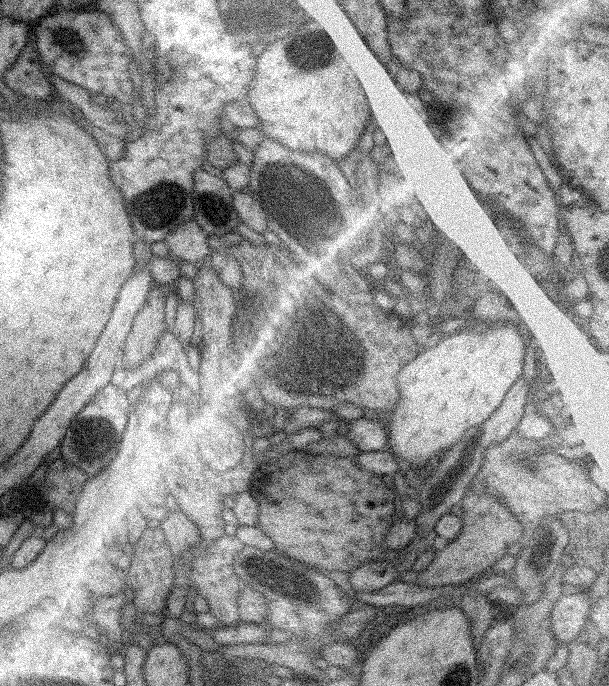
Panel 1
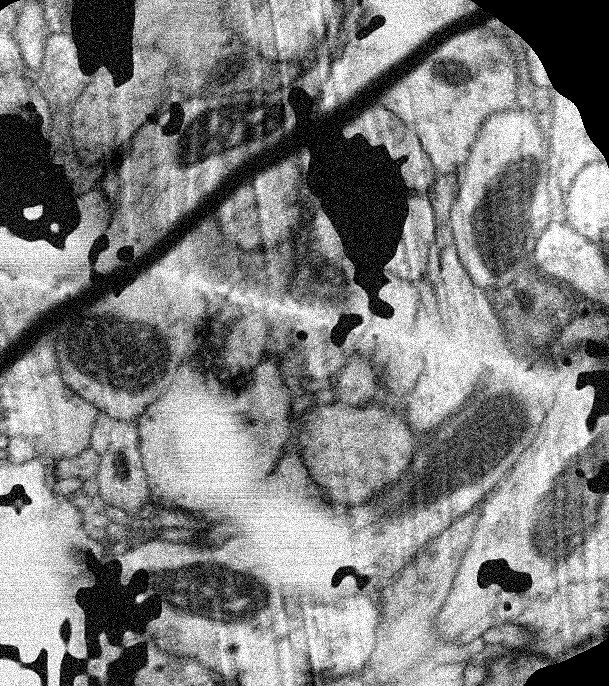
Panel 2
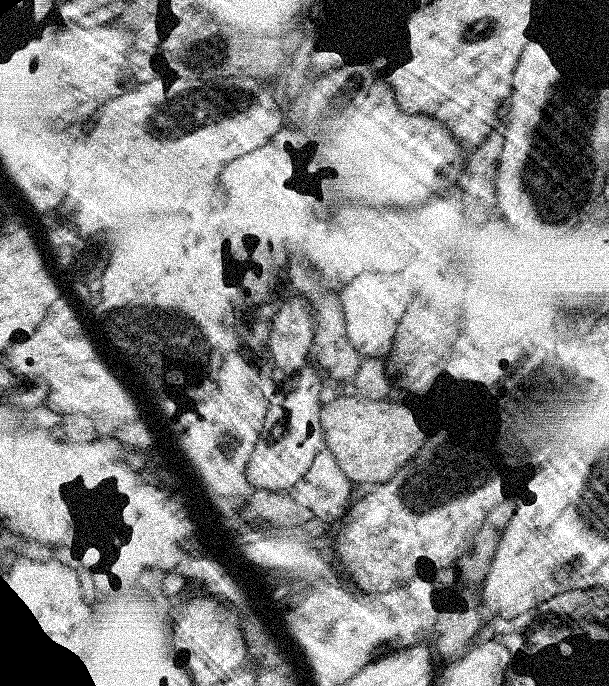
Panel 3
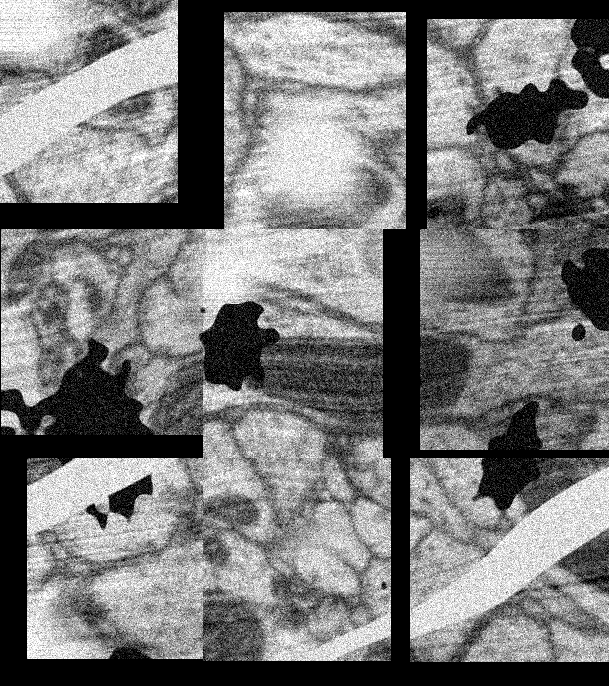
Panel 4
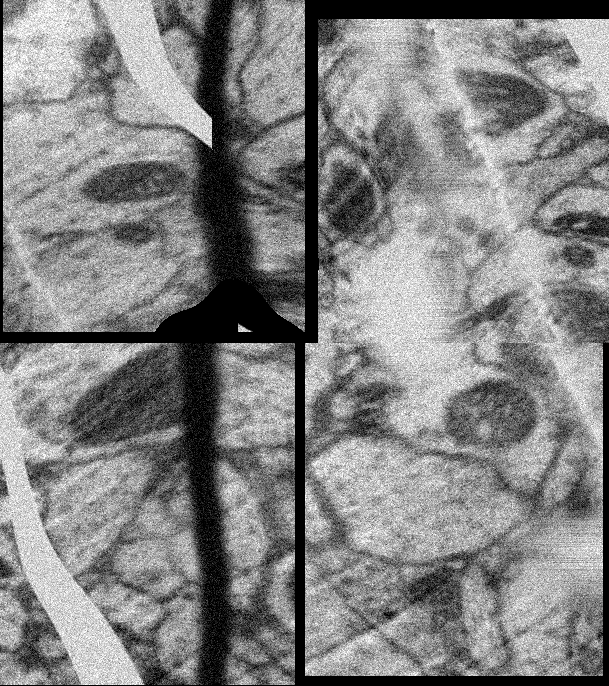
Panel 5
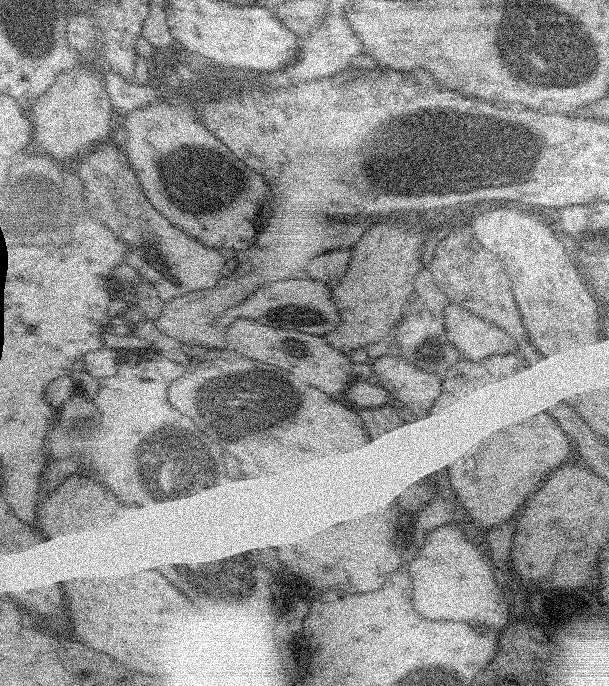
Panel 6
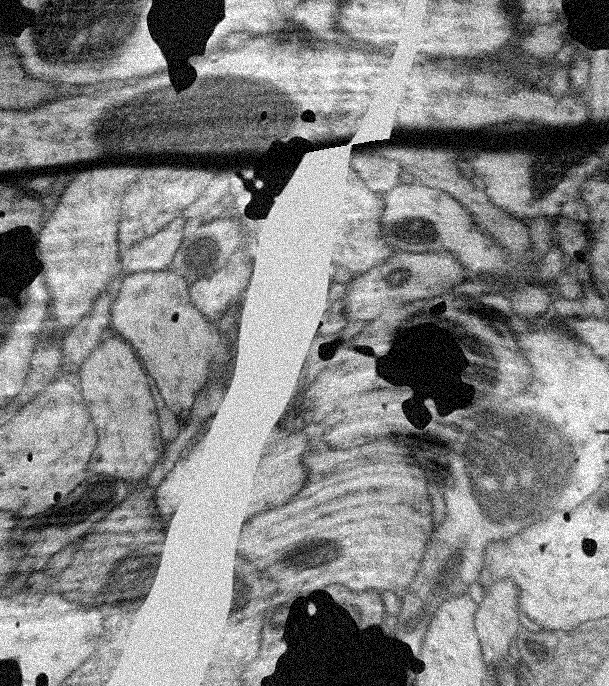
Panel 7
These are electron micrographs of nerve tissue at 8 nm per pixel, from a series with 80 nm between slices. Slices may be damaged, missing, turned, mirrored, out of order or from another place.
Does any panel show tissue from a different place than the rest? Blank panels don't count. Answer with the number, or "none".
1

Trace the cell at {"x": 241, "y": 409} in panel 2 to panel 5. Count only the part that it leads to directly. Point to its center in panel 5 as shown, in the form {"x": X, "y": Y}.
{"x": 580, "y": 211}

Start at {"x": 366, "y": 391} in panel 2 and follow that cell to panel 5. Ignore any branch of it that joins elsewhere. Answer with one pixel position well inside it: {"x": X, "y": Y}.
{"x": 150, "y": 517}

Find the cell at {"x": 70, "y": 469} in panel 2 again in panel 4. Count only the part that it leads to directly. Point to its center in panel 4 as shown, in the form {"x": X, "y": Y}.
{"x": 154, "y": 244}

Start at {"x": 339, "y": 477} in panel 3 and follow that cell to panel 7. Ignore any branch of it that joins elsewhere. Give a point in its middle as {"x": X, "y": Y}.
{"x": 378, "y": 174}

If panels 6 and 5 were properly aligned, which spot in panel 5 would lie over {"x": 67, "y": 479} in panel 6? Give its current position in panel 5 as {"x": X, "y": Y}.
{"x": 339, "y": 435}

